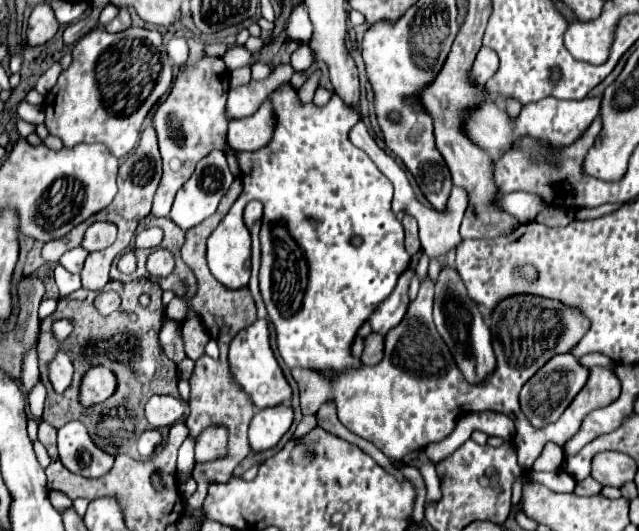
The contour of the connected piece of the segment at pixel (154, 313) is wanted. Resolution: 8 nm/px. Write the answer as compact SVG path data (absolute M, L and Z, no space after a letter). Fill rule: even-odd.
M140 277L140 279L128 281L128 283L116 281L116 283L108 285L108 287L118 291L120 297L122 297L120 309L116 313L108 315L108 317L104 317L104 315L100 315L96 311L94 297L98 293L88 291L88 289L78 289L78 291L70 293L68 297L62 297L62 303L58 305L58 307L70 307L70 305L80 307L80 315L74 315L74 333L64 343L64 349L72 355L76 371L74 371L72 385L62 395L56 395L50 381L48 381L48 363L54 359L56 349L58 349L58 343L56 343L54 335L52 335L52 323L58 319L58 311L54 315L46 317L40 323L40 339L38 339L36 351L38 351L38 363L40 363L40 379L42 379L42 383L44 383L46 391L48 391L42 419L46 423L50 423L52 427L56 427L56 429L66 425L68 421L82 421L86 425L86 429L88 429L88 435L92 437L92 441L102 451L106 451L112 457L124 453L124 455L130 455L130 457L138 459L140 457L138 449L136 449L138 437L146 429L150 429L148 421L144 419L144 405L154 393L178 397L178 367L176 367L176 363L168 361L168 357L164 357L164 351L160 349L160 341L158 341L160 327L166 321L160 285L146 279L146 277ZM140 293L150 293L150 297L152 297L152 301L150 301L150 305L146 309L142 309L138 305L138 295ZM64 299L66 301L72 299L72 301L66 303ZM128 313L136 313L138 319L132 323L128 319ZM138 357L142 359L142 363L132 365L132 359L138 359ZM114 363L120 363L120 367L116 369L116 375L118 375L116 393L108 401L84 409L78 403L78 387L80 387L82 375L94 365L114 367Z

